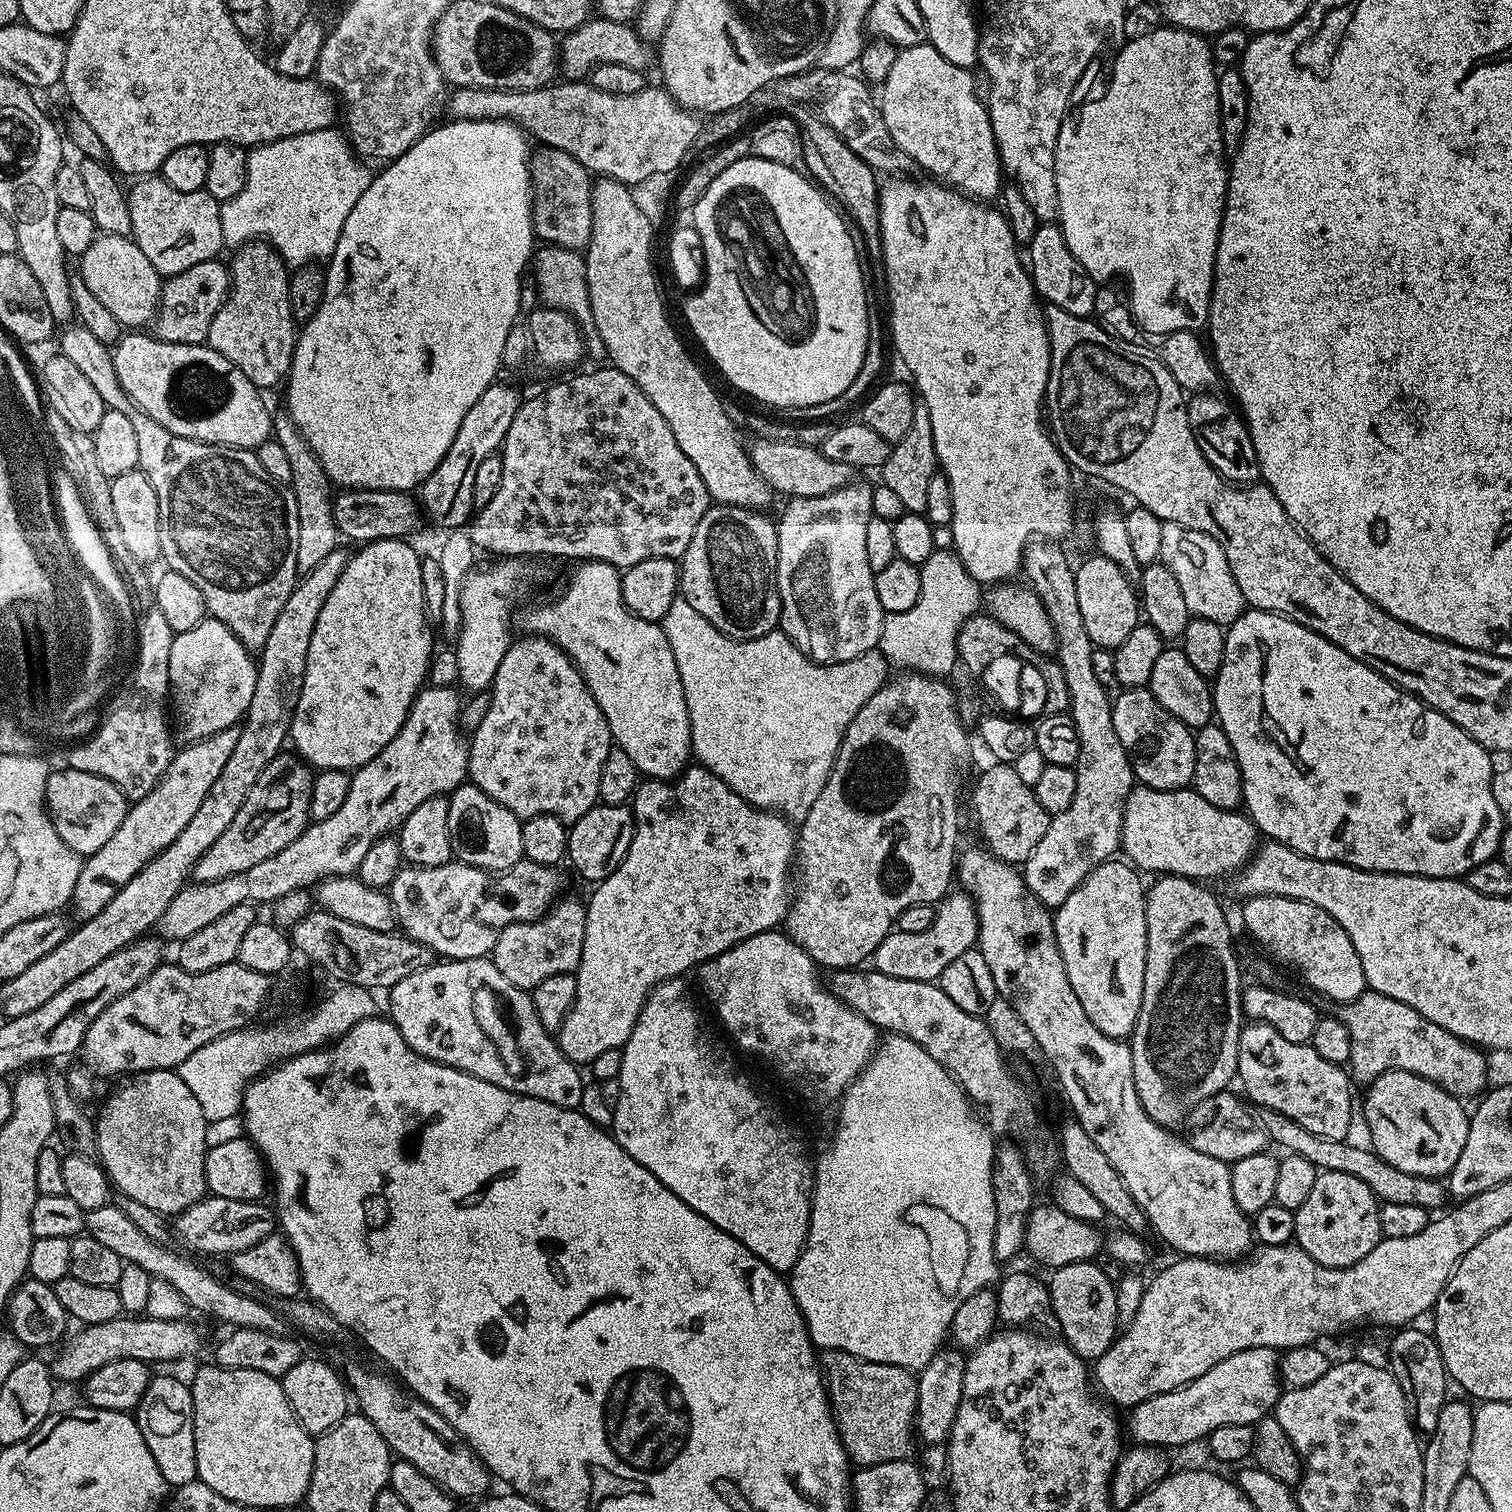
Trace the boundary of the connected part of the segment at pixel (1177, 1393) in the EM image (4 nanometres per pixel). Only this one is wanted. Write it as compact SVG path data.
M1255 1348L1230 1354L1218 1366L1210 1366L1202 1378L1184 1384L1181 1388L1158 1394L1144 1400L1126 1416L1126 1432L1137 1444L1149 1444L1155 1448L1173 1450L1183 1444L1203 1441L1218 1426L1251 1424L1269 1415L1280 1400L1280 1362L1277 1349Z

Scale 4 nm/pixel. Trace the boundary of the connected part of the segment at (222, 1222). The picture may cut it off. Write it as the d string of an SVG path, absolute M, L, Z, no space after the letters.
M211 1194L205 1195L197 1204L182 1210L174 1216L175 1239L177 1241L181 1240L185 1244L183 1247L185 1249L190 1248L188 1250L191 1253L201 1252L204 1256L220 1255L228 1258L242 1250L250 1250L250 1246L262 1242L262 1238L271 1236L277 1231L278 1221L273 1209L269 1205L267 1208L266 1205L267 1203L264 1202L249 1202L247 1200L235 1200L234 1198L218 1198Z

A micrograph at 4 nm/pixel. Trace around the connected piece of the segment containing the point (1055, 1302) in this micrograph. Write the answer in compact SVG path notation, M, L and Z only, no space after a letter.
M1070 1263L1055 1269L1048 1280L1049 1307L1056 1316L1065 1343L1086 1362L1094 1362L1108 1352L1118 1335L1115 1283L1106 1277L1099 1263Z

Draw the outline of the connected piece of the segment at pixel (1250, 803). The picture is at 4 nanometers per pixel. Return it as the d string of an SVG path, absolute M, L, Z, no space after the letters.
M1260 608L1246 610L1234 623L1227 625L1224 641L1226 642L1226 650L1222 658L1222 666L1217 670L1214 677L1214 691L1212 693L1212 701L1216 703L1214 716L1219 723L1220 729L1226 734L1226 738L1230 738L1230 746L1234 746L1234 758L1238 758L1238 766L1242 770L1243 807L1257 829L1263 835L1264 832L1268 835L1265 837L1269 841L1284 844L1288 848L1293 848L1298 854L1309 856L1315 860L1338 862L1339 864L1354 866L1358 870L1366 870L1367 872L1393 872L1403 876L1429 876L1430 878L1446 878L1447 880L1467 877L1468 872L1474 870L1474 866L1482 866L1482 862L1493 859L1499 853L1500 839L1506 825L1502 814L1498 810L1498 802L1494 802L1494 794L1492 793L1493 757L1488 749L1483 748L1478 742L1474 742L1474 738L1470 738L1470 734L1462 731L1454 722L1450 722L1450 718L1446 718L1438 710L1429 708L1419 698L1411 696L1409 692L1404 691L1398 685L1390 683L1385 676L1376 672L1375 667L1371 663L1355 660L1350 654L1346 654L1346 650L1334 646L1334 642L1330 642L1322 634L1310 630L1305 624L1294 622L1289 616L1279 616L1276 612L1264 612Z

